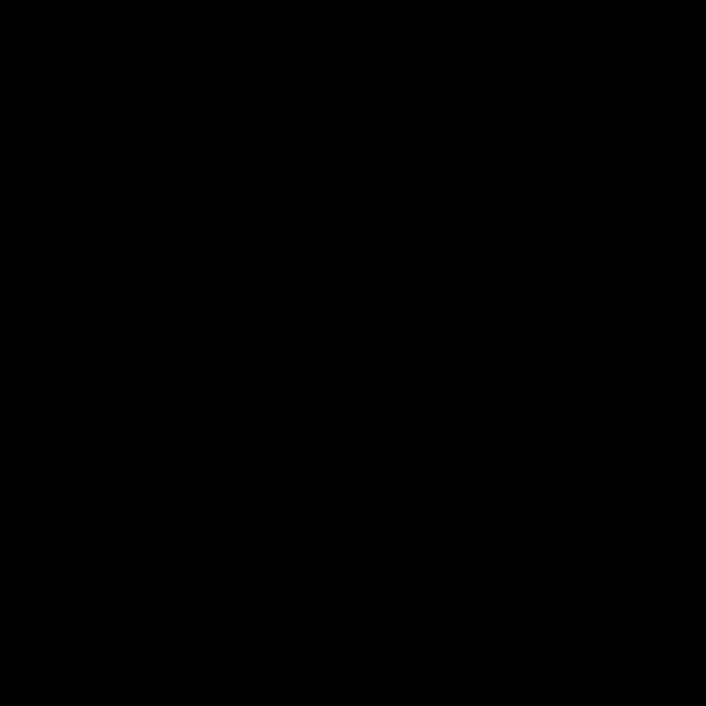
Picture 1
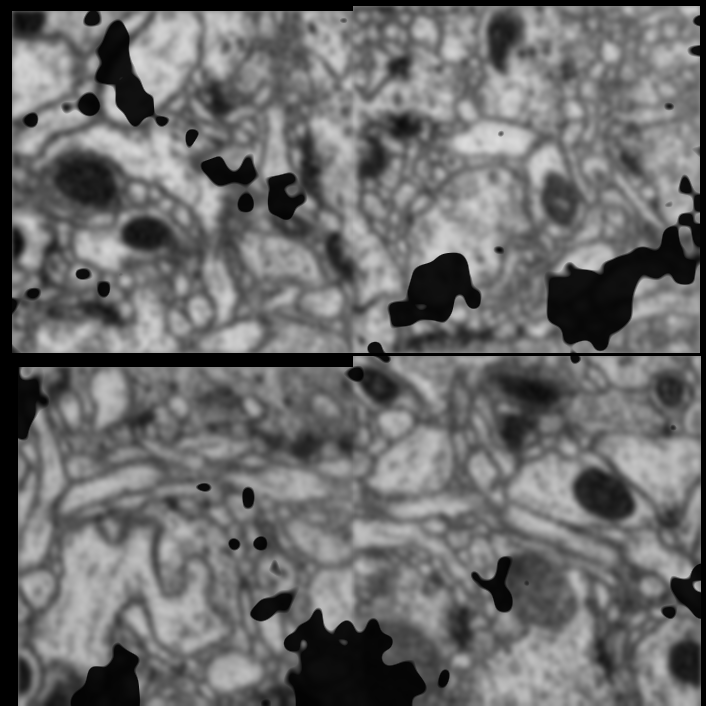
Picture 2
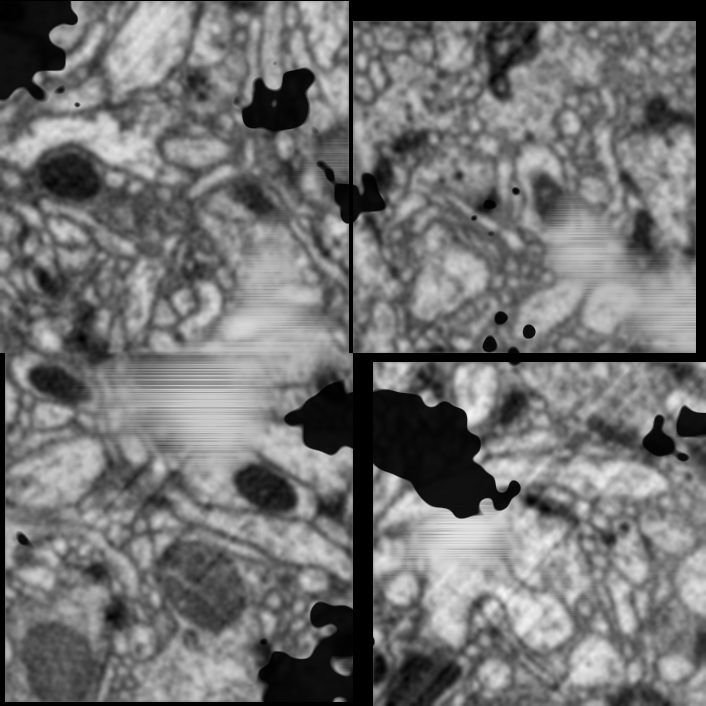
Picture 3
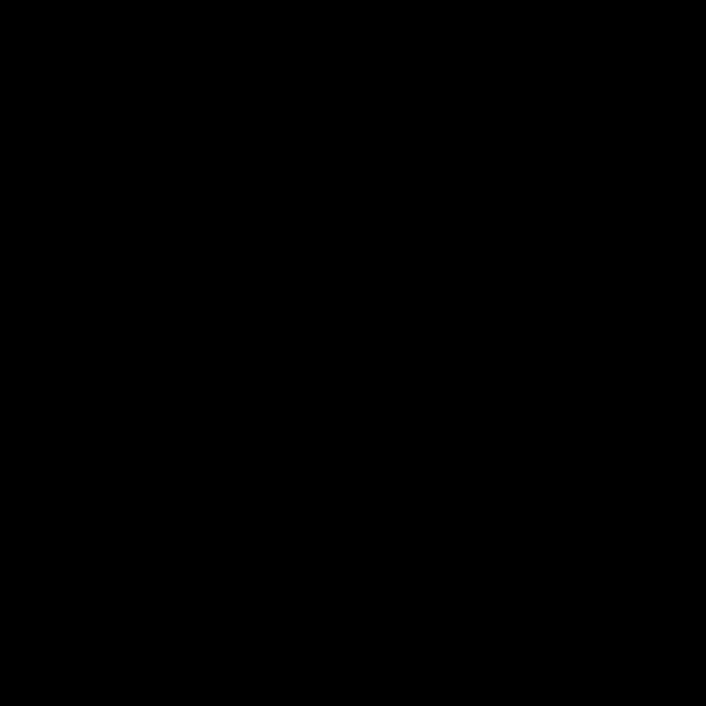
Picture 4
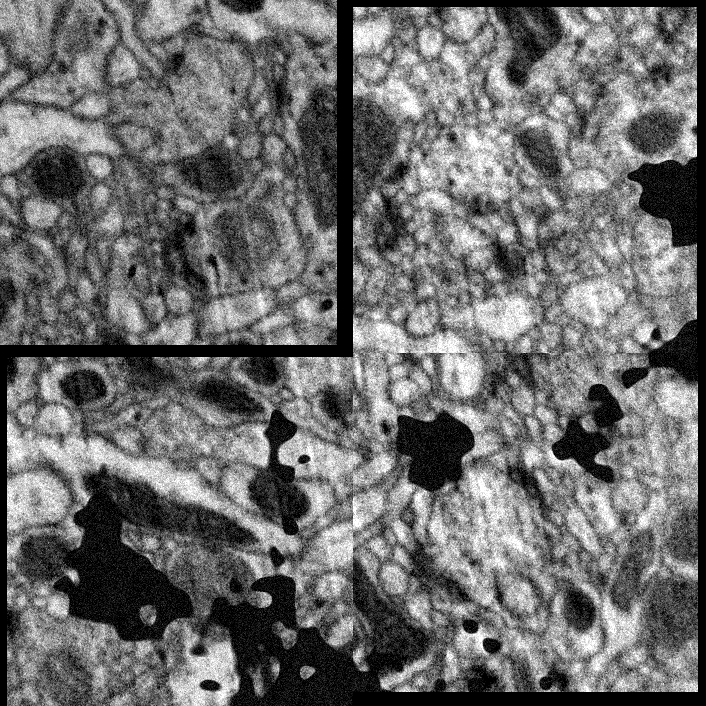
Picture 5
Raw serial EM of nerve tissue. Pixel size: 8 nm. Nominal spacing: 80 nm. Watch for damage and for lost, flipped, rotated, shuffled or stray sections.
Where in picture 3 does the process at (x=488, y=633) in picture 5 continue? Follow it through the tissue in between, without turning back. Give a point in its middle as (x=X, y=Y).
(x=492, y=673)

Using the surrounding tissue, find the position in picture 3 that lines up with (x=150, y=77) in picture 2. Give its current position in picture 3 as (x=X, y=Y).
(x=133, y=66)

